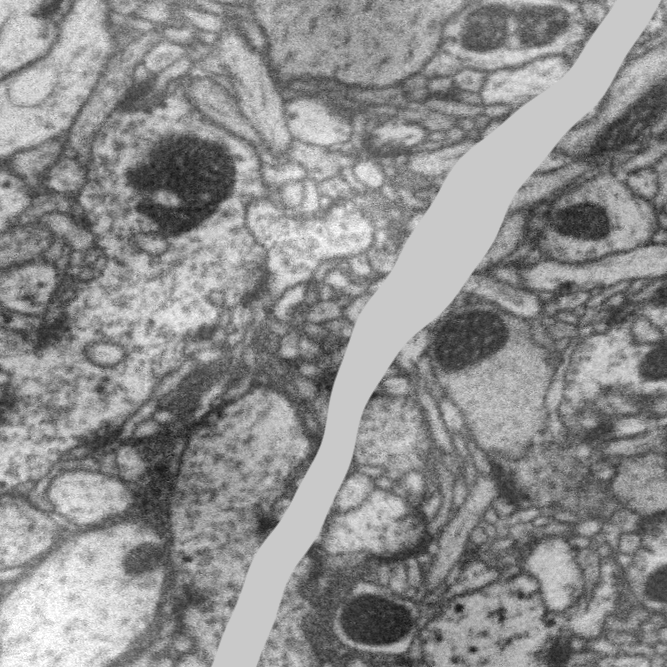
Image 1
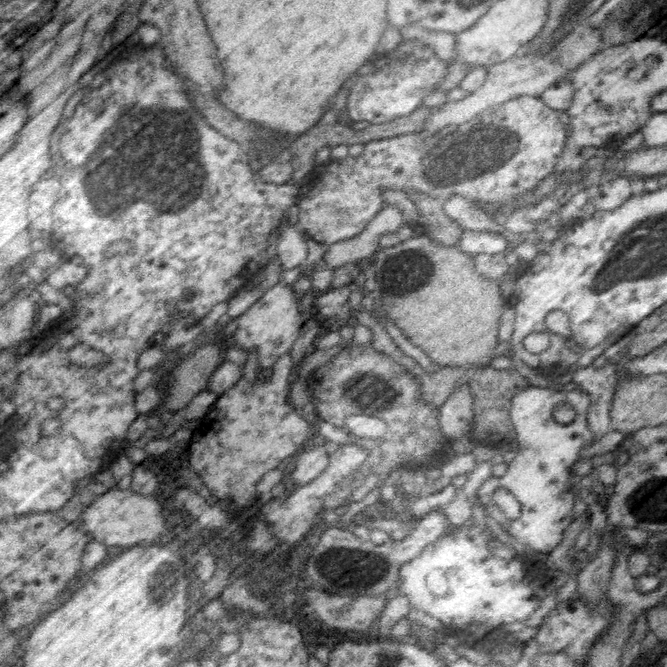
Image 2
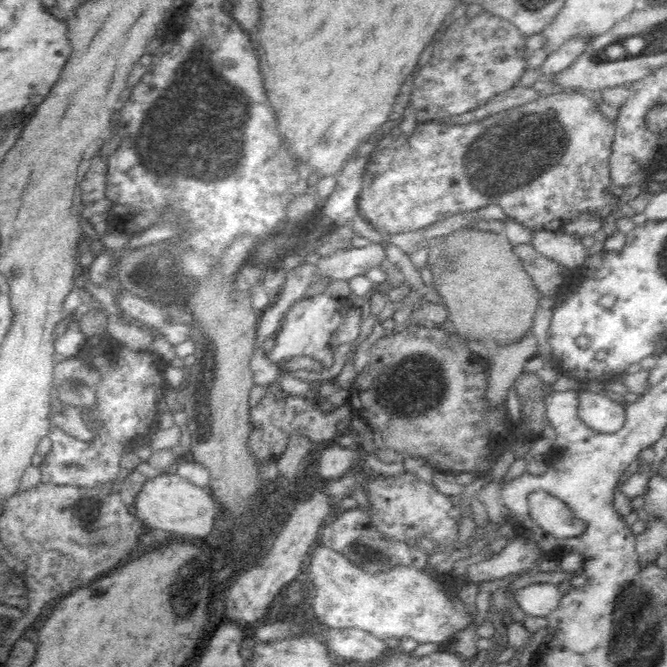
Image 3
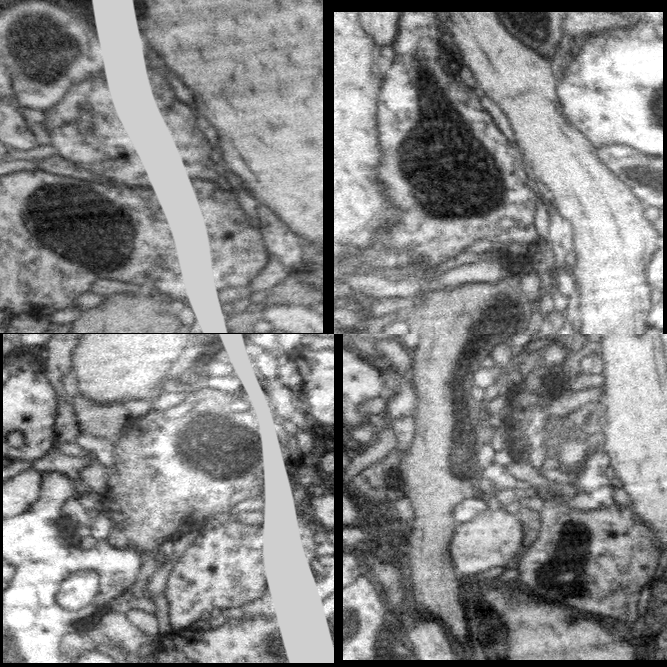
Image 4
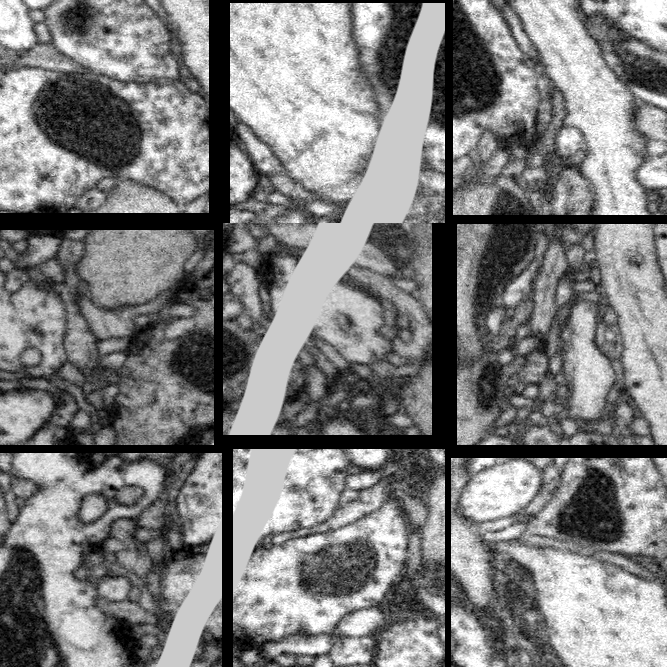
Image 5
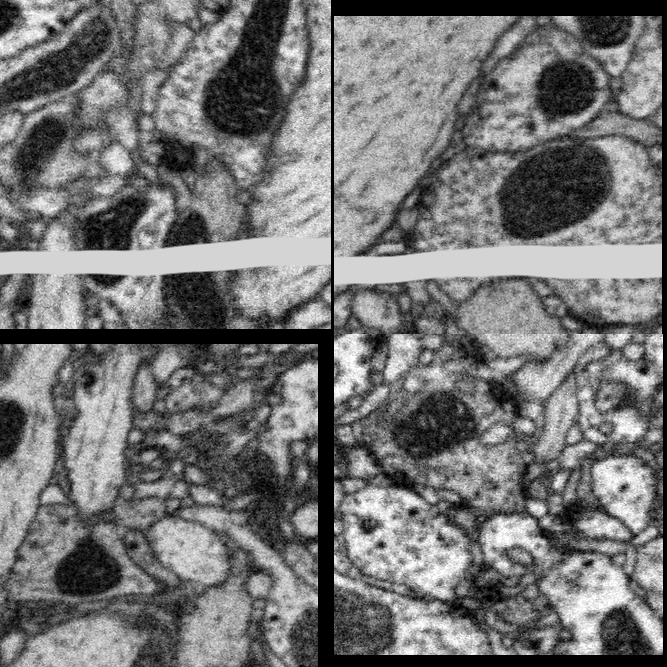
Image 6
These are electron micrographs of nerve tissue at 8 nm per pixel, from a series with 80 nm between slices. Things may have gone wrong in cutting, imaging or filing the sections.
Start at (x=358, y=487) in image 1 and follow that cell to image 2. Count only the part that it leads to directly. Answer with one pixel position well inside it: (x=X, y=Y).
(x=313, y=461)

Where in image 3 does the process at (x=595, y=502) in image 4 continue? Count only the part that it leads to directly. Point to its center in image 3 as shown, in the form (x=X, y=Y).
(x=125, y=412)

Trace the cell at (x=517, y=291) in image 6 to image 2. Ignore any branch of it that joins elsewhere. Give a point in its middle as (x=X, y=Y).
(x=434, y=294)

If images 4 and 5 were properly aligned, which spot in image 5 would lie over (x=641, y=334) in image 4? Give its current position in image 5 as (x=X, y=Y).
(x=637, y=262)

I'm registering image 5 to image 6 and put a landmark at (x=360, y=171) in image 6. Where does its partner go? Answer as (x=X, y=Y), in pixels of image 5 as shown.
(x=293, y=110)

